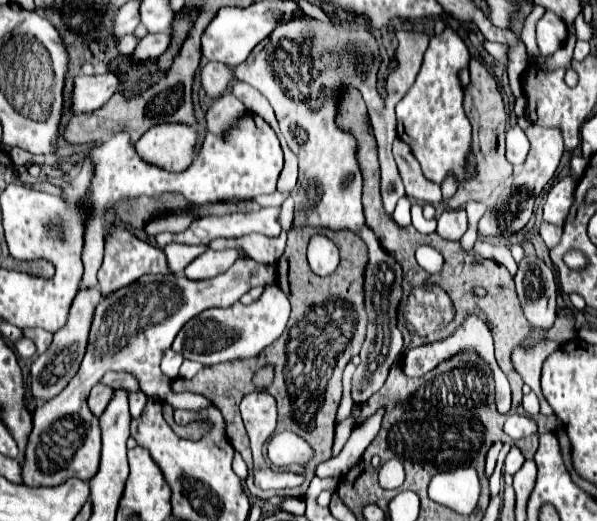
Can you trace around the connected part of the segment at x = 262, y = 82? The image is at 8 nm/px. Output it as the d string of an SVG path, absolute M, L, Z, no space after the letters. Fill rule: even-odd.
M307 16L301 20L293 20L289 24L277 26L275 32L263 40L253 56L239 64L239 66L225 66L219 62L207 62L199 72L199 84L207 98L221 96L233 80L243 80L255 86L273 106L275 116L279 120L279 128L285 138L289 138L289 148L297 154L299 160L299 180L297 180L297 194L295 198L295 218L293 228L329 228L329 230L351 230L359 234L359 238L367 246L367 268L365 268L365 310L369 316L367 324L367 338L359 352L361 364L357 366L353 380L351 380L351 394L354 404L366 402L387 380L391 364L399 358L403 350L403 336L397 330L395 316L397 304L403 296L401 280L403 272L401 266L389 258L389 254L381 248L379 240L371 230L365 226L363 204L361 204L361 188L363 178L355 158L355 138L349 132L341 132L335 126L335 110L337 110L337 96L339 88L345 84L359 82L359 66L355 66L355 58L347 58L347 54L339 54L339 50L379 50L379 44L367 26L357 26L349 22L335 22L329 26L325 22L317 22L315 18ZM315 36L325 36L323 44L315 44ZM295 46L295 48L291 48ZM305 50L305 54L303 54ZM301 58L311 58L311 68L307 68ZM373 296L387 298L393 310L393 318L389 322L391 328L391 346L385 356L385 362L379 370L371 373L368 369L369 356L375 342L375 310L373 310Z

